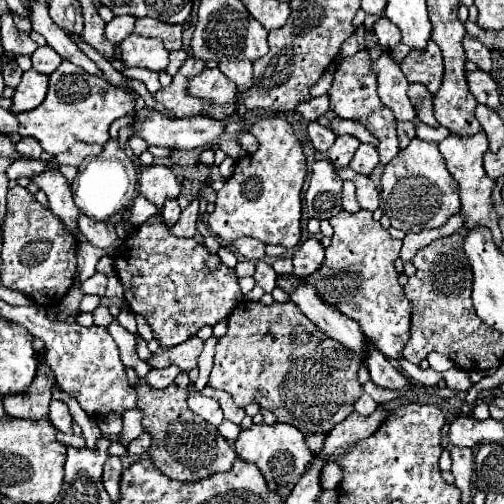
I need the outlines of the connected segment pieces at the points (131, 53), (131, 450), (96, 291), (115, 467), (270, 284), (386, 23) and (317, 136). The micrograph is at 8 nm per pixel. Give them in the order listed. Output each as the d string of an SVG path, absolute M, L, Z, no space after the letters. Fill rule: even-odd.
M129 35L127 39L123 39L119 47L121 47L121 59L127 67L143 67L159 73L169 63L161 39Z
M143 431L143 435L139 435L137 439L133 439L129 445L127 445L127 455L143 455L147 453L147 449L151 447L151 435L149 431Z
M95 273L91 279L81 283L81 289L91 295L105 295L105 287L107 287L107 275L103 273Z
M109 457L105 461L105 467L103 467L103 485L107 489L107 493L111 495L111 501L117 499L119 495L119 475L123 471L123 463L121 463L121 457Z
M257 261L257 267L255 267L255 275L253 277L255 277L257 285L263 287L265 293L271 293L275 289L277 273L273 271L273 267L267 261Z
M381 17L375 25L373 25L373 31L379 39L379 43L387 49L393 49L399 41L401 41L401 35L399 35L399 29L387 19L387 17Z
M315 121L315 123L309 123L307 133L309 133L309 141L313 143L313 149L319 151L319 153L325 153L325 151L333 145L333 141L335 141L335 137L337 137L331 129L319 125L317 121Z

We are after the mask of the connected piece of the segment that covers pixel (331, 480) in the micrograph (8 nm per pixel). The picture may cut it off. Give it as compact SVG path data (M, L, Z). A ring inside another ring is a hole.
M327 461L323 469L323 489L335 489L343 479L343 467L337 461Z

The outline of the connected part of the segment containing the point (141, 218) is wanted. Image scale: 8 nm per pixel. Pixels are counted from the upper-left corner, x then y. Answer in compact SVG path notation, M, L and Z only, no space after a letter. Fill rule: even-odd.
M139 195L139 197L135 199L133 207L131 207L131 223L133 223L135 227L139 227L141 223L145 223L149 217L153 217L153 215L157 215L157 213L159 213L159 209L157 209L153 203L149 203L143 195Z

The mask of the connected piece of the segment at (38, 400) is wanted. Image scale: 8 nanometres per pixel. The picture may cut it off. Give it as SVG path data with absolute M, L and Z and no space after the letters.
M45 351L37 353L37 375L33 381L35 383L31 383L25 393L3 395L3 407L7 415L31 421L47 417L51 403L51 389L55 387L55 375L47 365Z

